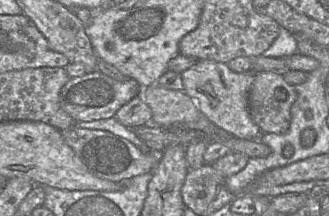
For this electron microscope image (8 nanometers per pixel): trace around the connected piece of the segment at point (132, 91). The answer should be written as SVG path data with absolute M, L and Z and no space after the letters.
M94 70L80 77L70 78L61 89L59 104L75 122L109 119L142 91L143 87L132 78L128 78L126 81L117 81Z

